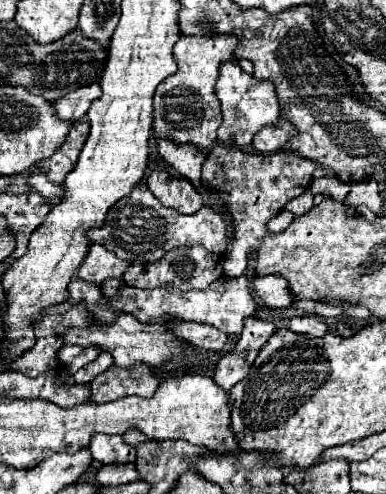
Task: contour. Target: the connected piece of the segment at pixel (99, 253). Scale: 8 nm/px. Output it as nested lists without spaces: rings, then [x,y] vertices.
[[[92,243],[88,247],[88,255],[84,257],[82,265],[78,267],[76,275],[80,279],[86,279],[86,281],[94,281],[94,283],[102,283],[104,279],[110,279],[110,277],[116,277],[116,279],[122,279],[122,273],[126,271],[130,263],[128,261],[122,261],[118,259],[114,253],[110,253],[106,247],[98,245],[98,243]]]

